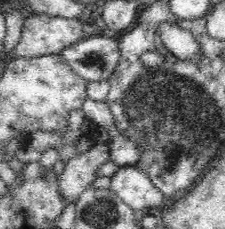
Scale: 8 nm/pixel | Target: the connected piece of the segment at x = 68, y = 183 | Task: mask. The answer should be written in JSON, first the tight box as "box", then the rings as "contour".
{"box":[58,140,110,203],"contour":[[[106,140],[95,141],[87,151],[68,160],[58,176],[61,197],[75,203],[96,180],[97,170],[107,162],[110,162],[110,148]]]}

